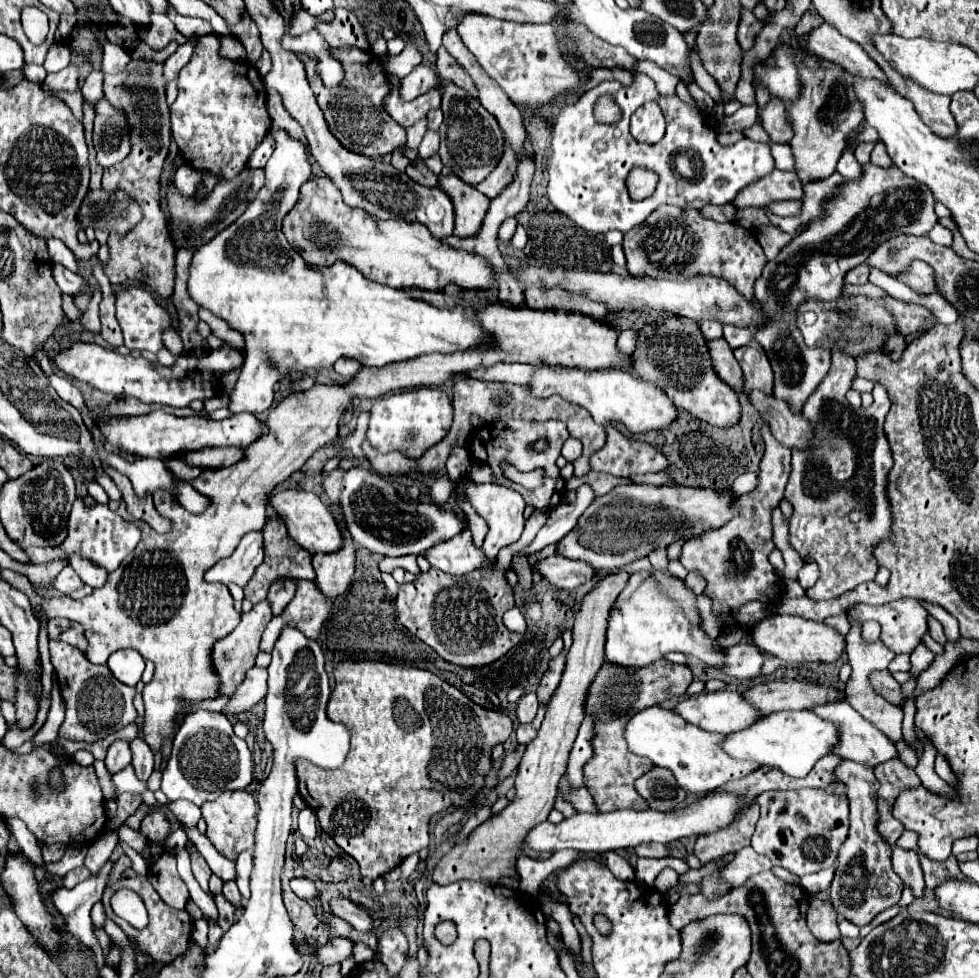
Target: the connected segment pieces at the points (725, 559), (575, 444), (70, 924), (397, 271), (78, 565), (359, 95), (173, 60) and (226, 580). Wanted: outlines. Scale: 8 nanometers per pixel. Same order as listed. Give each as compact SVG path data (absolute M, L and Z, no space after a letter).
M765 419L761 433L765 441L765 453L757 471L757 487L751 493L733 499L731 509L735 511L735 517L729 523L719 529L709 529L707 533L691 537L683 545L681 553L681 563L689 571L697 569L707 579L705 591L715 599L713 609L721 615L723 627L733 625L731 611L735 611L745 601L757 599L761 603L771 603L777 597L781 585L767 557L775 549L771 539L771 511L779 505L789 479L791 449L781 445L773 437L771 427Z
M569 437L561 450L561 455L569 462L573 463L578 459L583 451L582 443L575 438Z
M107 861L105 867L101 869L99 877L89 877L87 881L79 883L71 891L55 889L51 893L51 903L65 921L65 933L69 937L79 939L83 945L91 947L97 953L97 961L101 961L103 955L101 955L101 945L99 945L97 937L93 935L93 923L91 923L89 913L91 913L91 907L95 905L95 901L101 901L111 865L113 863Z
M313 177L301 187L301 197L295 207L287 213L287 241L297 249L309 265L329 267L337 259L351 261L367 279L401 289L401 287L423 287L423 289L443 289L447 283L455 283L461 289L491 289L495 285L493 269L467 251L455 251L447 243L431 237L429 229L423 223L405 223L405 221L379 221L363 209L353 209L343 203L339 189L327 177Z
M75 557L75 561L71 561L71 567L79 573L79 577L83 577L83 581L91 587L103 587L107 583L107 571L99 569L97 565L91 565L89 561L79 561L79 557Z
M353 45L335 49L335 55L343 61L345 67L343 87L335 89L335 93L325 89L323 83L319 81L319 75L315 73L315 61L307 61L307 57L299 55L301 61L305 63L307 79L313 87L319 107L327 117L331 133L335 133L335 137L353 153L361 153L367 157L381 157L391 153L395 147L407 141L407 129L401 127L395 119L391 119L389 113L383 109L383 97L387 95L387 77L383 69L379 69L377 55L365 53Z
M189 37L187 43L183 43L167 61L165 61L165 69L167 69L167 81L171 77L177 77L179 71L187 65L187 61L191 59L193 51L195 51L195 45L197 45L197 37Z
M249 531L231 557L221 559L205 573L205 581L217 581L223 585L235 583L239 587L245 587L255 569L263 563L263 557L263 531Z

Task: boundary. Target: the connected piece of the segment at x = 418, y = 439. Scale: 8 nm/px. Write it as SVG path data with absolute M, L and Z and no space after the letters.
M419 387L413 391L393 393L373 401L367 441L379 453L403 449L407 451L407 455L419 457L421 451L437 445L447 437L451 423L453 423L453 401L449 393L439 387Z

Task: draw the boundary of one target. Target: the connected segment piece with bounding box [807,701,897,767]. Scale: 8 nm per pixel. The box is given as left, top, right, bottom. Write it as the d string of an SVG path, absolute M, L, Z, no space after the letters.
M829 701L823 705L811 705L807 711L815 713L817 717L833 723L837 727L837 735L839 735L839 743L831 749L833 755L839 755L841 759L853 759L857 763L865 763L865 765L879 765L891 757L897 757L897 749L895 743L891 739L887 739L879 729L875 729L869 721L865 721L863 717L859 717L859 713L855 713L855 709L851 709L849 701Z

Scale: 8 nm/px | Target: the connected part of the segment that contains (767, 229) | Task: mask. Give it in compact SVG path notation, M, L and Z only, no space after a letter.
M765 225L757 231L757 241L763 245L763 251L769 259L773 259L775 255L779 255L779 251L791 241L793 237L789 233L783 233L781 229L773 227L773 225Z

